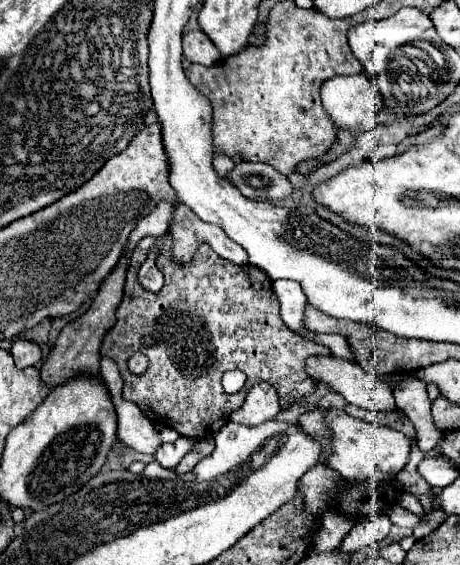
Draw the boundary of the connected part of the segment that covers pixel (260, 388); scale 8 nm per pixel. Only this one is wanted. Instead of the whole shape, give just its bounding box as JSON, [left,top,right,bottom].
[229,384,281,426]

